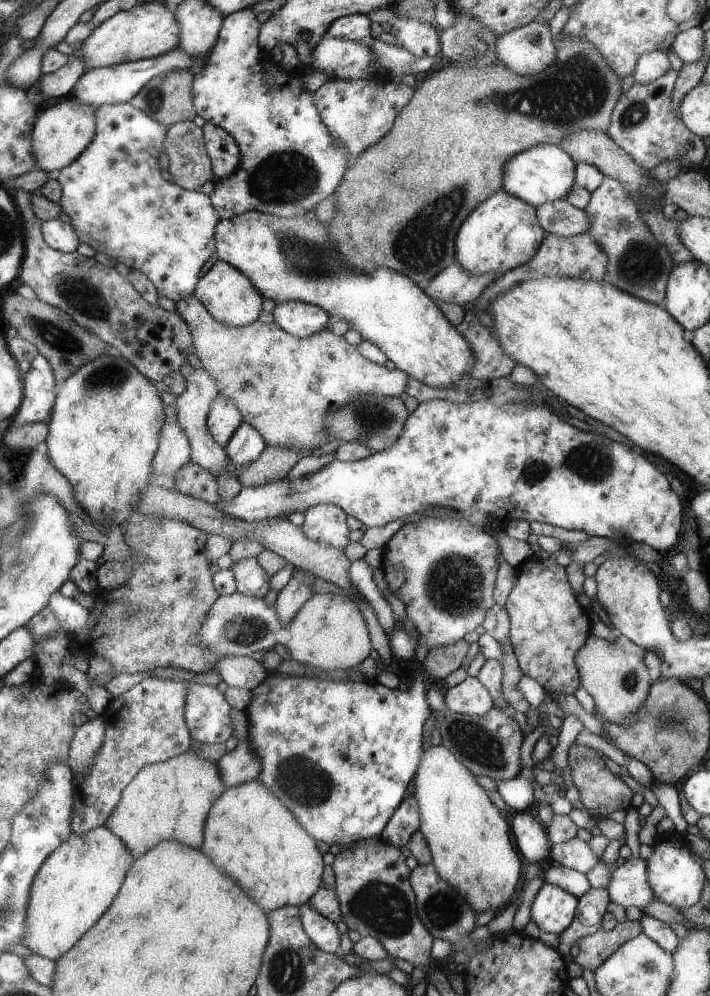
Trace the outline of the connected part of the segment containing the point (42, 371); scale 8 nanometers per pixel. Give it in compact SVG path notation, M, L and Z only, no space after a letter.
M39 353L24 375L24 401L12 419L11 428L49 422L58 394L53 392L56 374L52 364Z

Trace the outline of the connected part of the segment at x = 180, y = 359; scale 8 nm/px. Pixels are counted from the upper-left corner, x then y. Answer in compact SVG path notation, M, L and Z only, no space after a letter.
M19 189L13 193L16 205L24 218L26 230L26 255L19 276L20 280L25 285L30 286L41 300L61 308L70 314L75 322L79 322L82 327L94 332L101 340L118 349L124 360L133 363L133 366L146 379L154 383L166 380L172 373L178 372L181 366L186 363L187 356L195 358L195 339L192 337L187 323L175 310L166 311L157 304L152 305L141 299L139 293L133 289L133 284L129 282L129 278L119 274L117 268L104 266L97 262L94 257L85 257L76 251L64 253L55 250L45 240L42 229L44 220L35 214L33 208L34 194L39 197L43 196L40 190L30 193Z

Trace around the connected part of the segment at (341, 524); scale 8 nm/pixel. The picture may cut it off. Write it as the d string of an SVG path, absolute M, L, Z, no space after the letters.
M319 503L303 512L303 523L297 527L310 541L344 550L351 531L345 525L345 513L336 506Z

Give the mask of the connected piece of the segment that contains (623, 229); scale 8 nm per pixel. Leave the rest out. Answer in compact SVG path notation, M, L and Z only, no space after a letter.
M604 177L600 185L590 192L588 204L584 207L584 213L589 220L589 226L585 234L589 235L599 245L599 248L607 257L605 274L603 280L611 283L619 290L633 295L635 298L661 306L665 298L668 276L675 266L669 251L652 235L644 220L640 217L639 208L631 194L625 190L627 186L617 179Z

